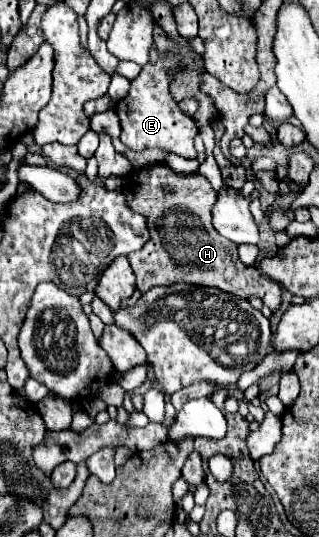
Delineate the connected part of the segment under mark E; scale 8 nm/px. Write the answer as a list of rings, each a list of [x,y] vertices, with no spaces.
[[[171,52],[167,58],[157,60],[155,64],[143,66],[141,74],[131,80],[131,88],[123,100],[117,102],[115,112],[121,122],[121,142],[131,148],[131,150],[145,150],[145,148],[167,148],[169,152],[177,154],[184,158],[195,159],[197,150],[195,150],[195,136],[199,134],[193,118],[183,114],[179,106],[173,102],[169,94],[169,70],[175,70],[179,64],[181,56]]]

